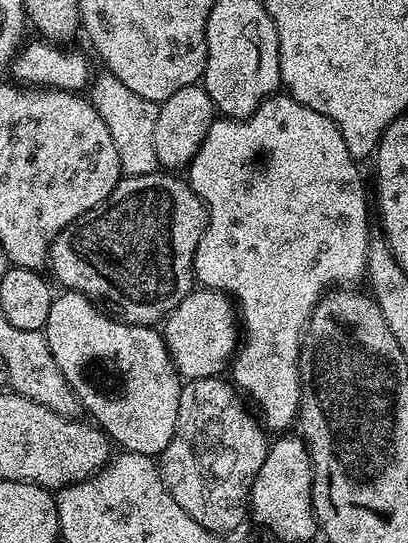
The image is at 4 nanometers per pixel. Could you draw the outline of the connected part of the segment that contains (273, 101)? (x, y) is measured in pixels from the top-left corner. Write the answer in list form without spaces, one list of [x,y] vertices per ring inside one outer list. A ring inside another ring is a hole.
[[[274,94],[257,105],[257,109],[247,117],[214,119],[211,130],[207,130],[207,138],[203,138],[203,146],[199,146],[195,158],[187,165],[187,173],[189,172],[187,183],[205,203],[205,210],[209,214],[209,224],[205,227],[203,238],[195,250],[193,275],[202,289],[223,292],[235,301],[244,336],[231,361],[231,373],[233,372],[231,380],[248,397],[251,404],[253,399],[252,407],[259,413],[262,425],[270,433],[277,432],[273,434],[281,434],[292,429],[289,427],[292,424],[294,427],[301,411],[301,346],[307,331],[309,315],[313,313],[315,306],[326,292],[334,286],[356,285],[356,280],[366,275],[369,266],[371,204],[370,201],[369,204],[365,201],[365,184],[361,181],[361,172],[357,169],[357,164],[358,161],[351,154],[351,150],[347,150],[347,142],[343,142],[343,134],[335,121],[319,114],[319,110],[303,106],[294,96]]]

